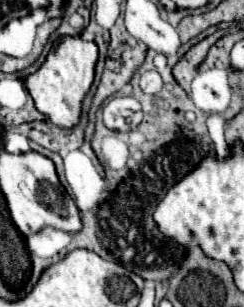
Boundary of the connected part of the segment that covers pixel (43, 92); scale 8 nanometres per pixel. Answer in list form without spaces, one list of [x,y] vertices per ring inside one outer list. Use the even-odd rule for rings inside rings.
[[[65,36],[61,44],[51,48],[43,66],[27,76],[25,86],[35,100],[35,106],[41,114],[45,114],[59,128],[73,128],[81,120],[81,104],[85,94],[89,92],[95,78],[95,64],[99,60],[99,50],[95,42],[85,42],[81,38]]]

